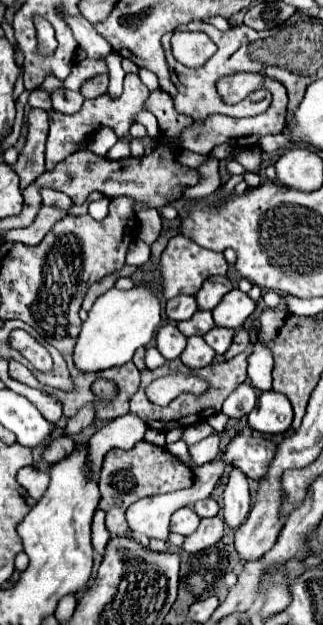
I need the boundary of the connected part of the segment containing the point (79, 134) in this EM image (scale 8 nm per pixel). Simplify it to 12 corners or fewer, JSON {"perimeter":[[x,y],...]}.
{"perimeter":[[126,74],[102,94],[76,114],[50,110],[46,170],[108,126],[126,136],[150,90]]}

